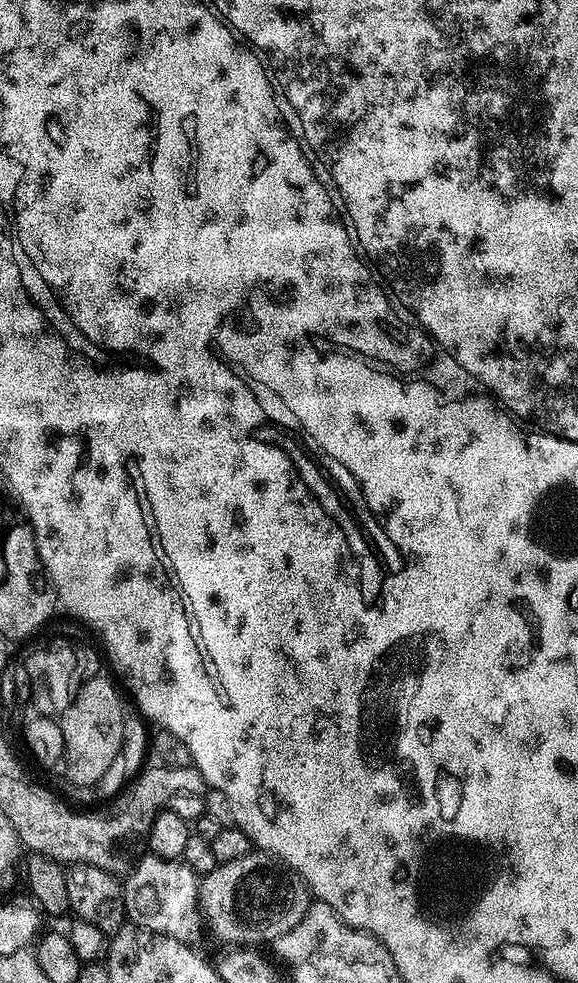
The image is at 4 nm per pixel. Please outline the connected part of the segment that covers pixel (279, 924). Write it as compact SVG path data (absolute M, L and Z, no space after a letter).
M253 850L242 854L242 858L234 858L234 862L217 864L210 874L199 881L200 910L213 932L222 940L229 940L232 946L261 946L267 942L275 942L282 934L294 930L298 922L306 914L310 903L308 885L292 868L287 868L269 852Z

